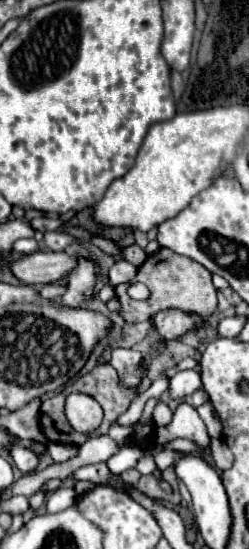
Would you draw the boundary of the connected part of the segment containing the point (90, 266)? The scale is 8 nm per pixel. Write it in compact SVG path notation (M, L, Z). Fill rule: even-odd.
M78 257L78 267L68 277L68 291L58 301L64 307L78 307L84 301L94 297L96 277L94 277L94 261L86 257Z

